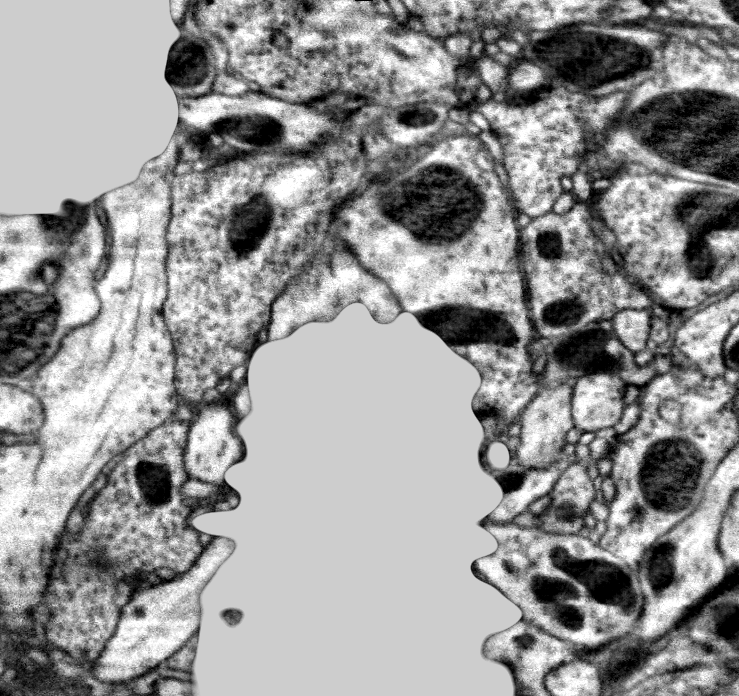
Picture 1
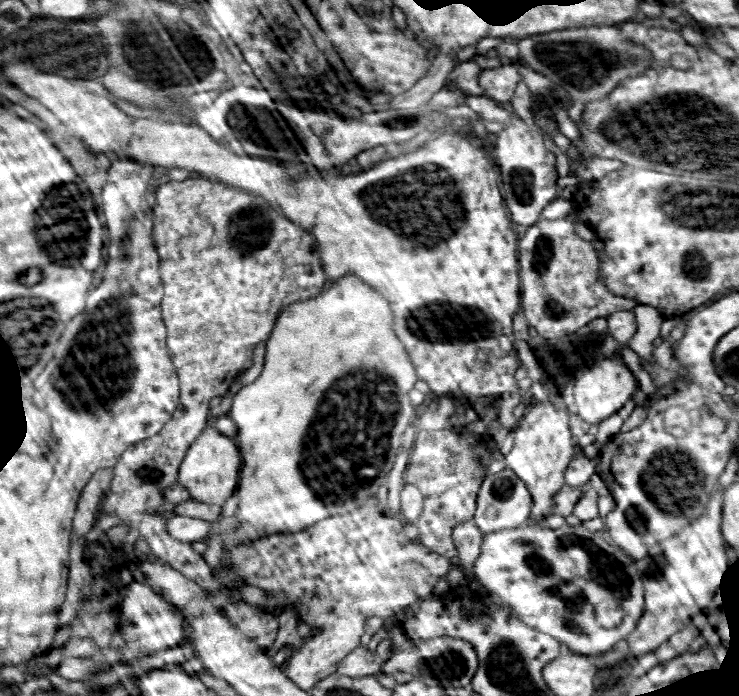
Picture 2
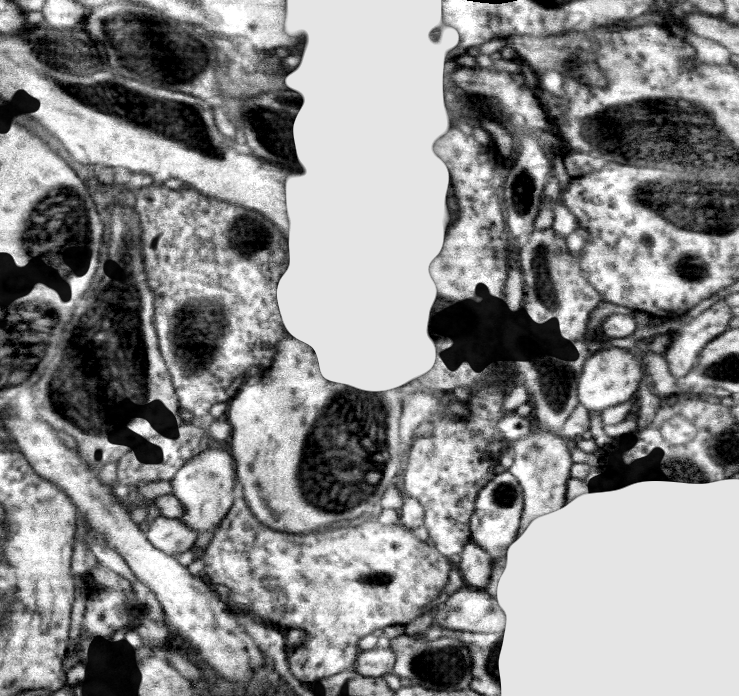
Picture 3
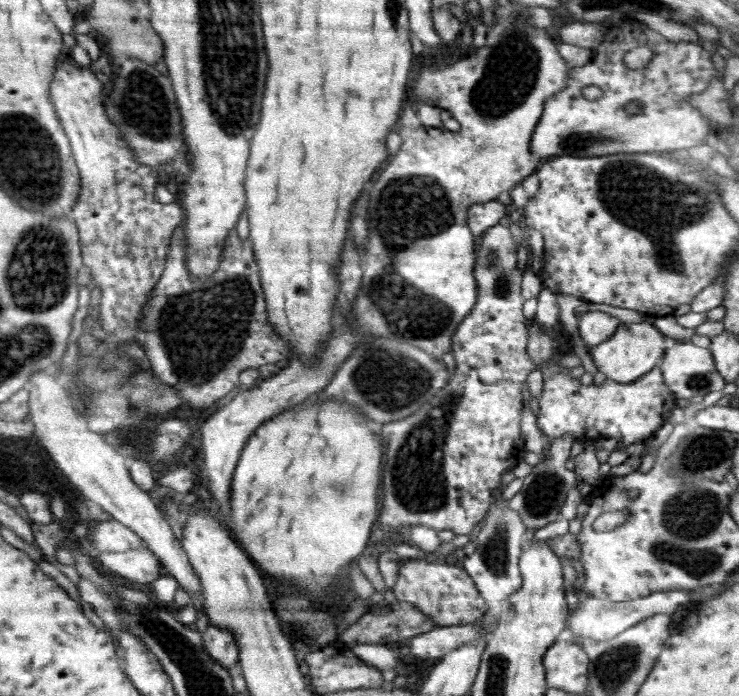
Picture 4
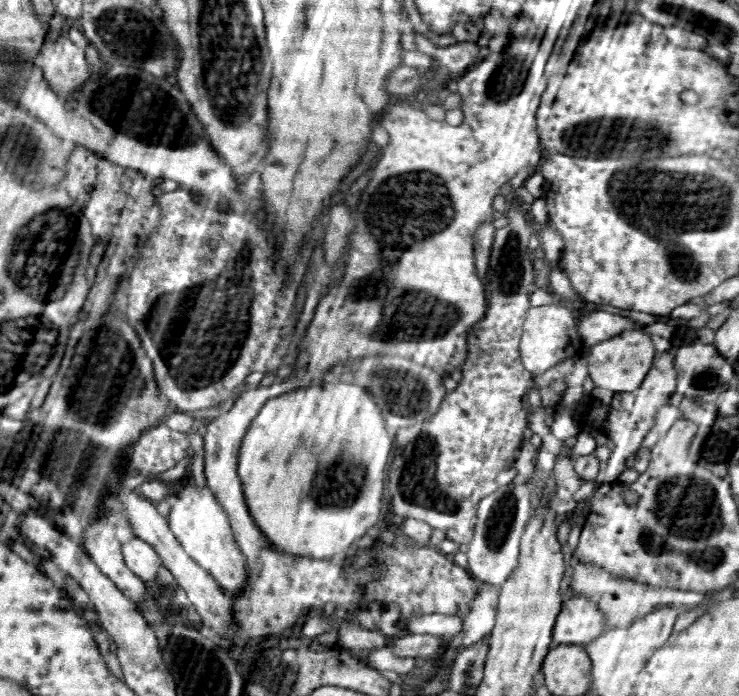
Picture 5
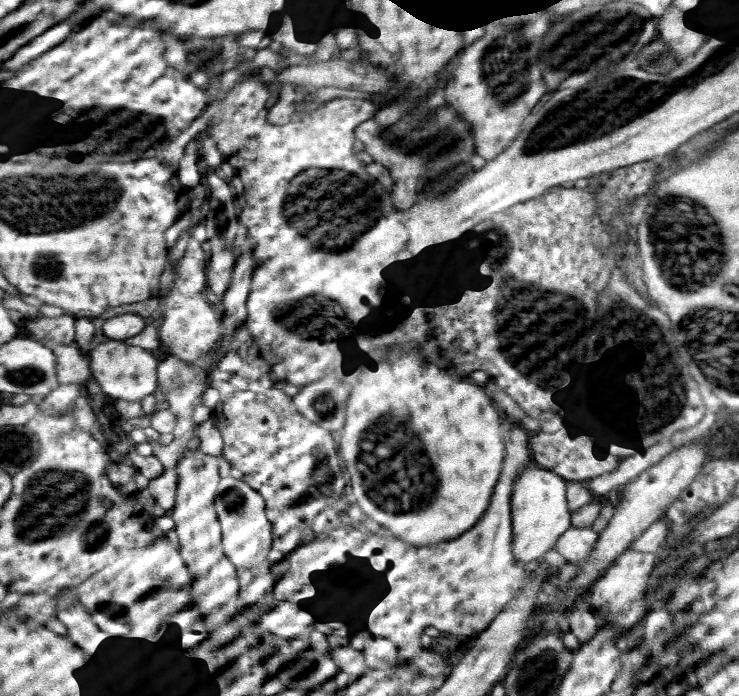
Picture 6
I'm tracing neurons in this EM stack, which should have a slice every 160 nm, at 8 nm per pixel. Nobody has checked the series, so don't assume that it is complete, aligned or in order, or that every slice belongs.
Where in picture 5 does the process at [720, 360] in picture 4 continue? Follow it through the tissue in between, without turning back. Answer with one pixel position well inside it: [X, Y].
[733, 338]

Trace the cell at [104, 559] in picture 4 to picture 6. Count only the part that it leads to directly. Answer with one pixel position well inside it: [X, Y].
[574, 545]

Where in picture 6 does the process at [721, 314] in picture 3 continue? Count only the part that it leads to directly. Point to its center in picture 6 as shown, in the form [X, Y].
[57, 334]

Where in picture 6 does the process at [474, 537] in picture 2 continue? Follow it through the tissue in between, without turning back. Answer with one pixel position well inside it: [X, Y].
[254, 585]

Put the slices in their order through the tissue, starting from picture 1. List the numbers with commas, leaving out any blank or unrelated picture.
1, 2, 3, 6, 5, 4

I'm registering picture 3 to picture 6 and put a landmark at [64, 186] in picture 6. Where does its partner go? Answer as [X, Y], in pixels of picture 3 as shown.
[674, 186]

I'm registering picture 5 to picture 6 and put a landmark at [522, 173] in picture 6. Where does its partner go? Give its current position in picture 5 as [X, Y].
[216, 173]

